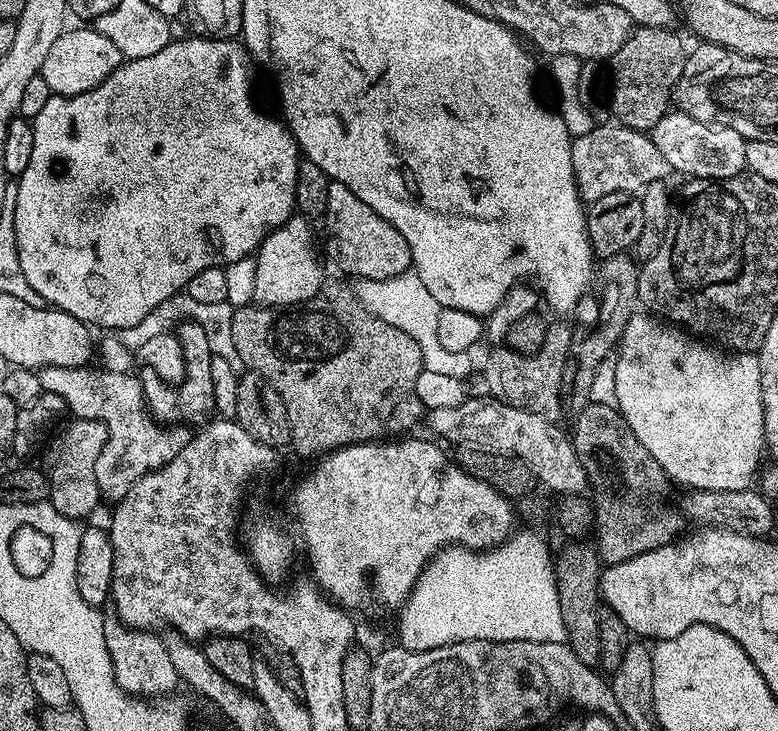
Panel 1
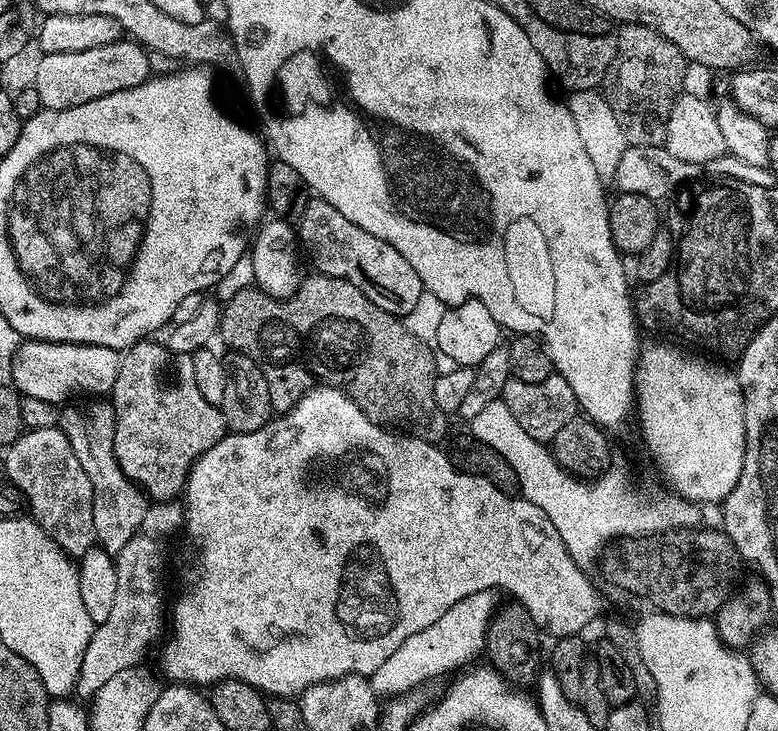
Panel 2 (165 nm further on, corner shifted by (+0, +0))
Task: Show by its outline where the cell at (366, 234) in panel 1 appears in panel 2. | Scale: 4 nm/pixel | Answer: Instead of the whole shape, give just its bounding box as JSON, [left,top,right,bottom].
[298,198,424,318]

